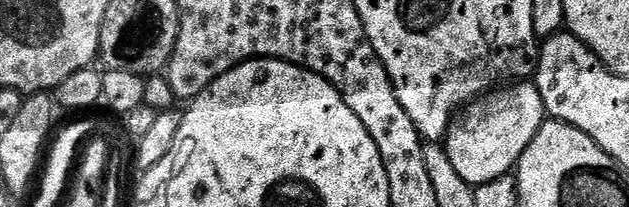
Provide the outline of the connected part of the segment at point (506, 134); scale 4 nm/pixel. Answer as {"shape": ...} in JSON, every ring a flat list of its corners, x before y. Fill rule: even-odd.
{"shape":[[518,81,491,90,473,100,451,122,444,140,448,161,473,188,496,181,517,168,520,157,547,119,546,106,533,82]]}

